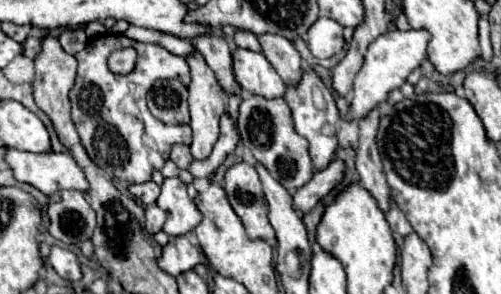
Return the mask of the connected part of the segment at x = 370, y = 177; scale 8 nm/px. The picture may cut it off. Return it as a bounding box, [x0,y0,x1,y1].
[356,110,390,212]

